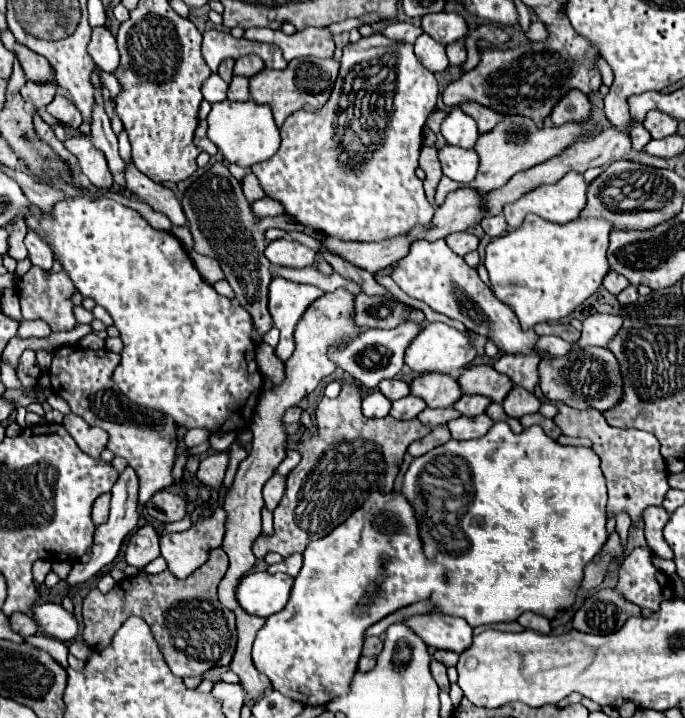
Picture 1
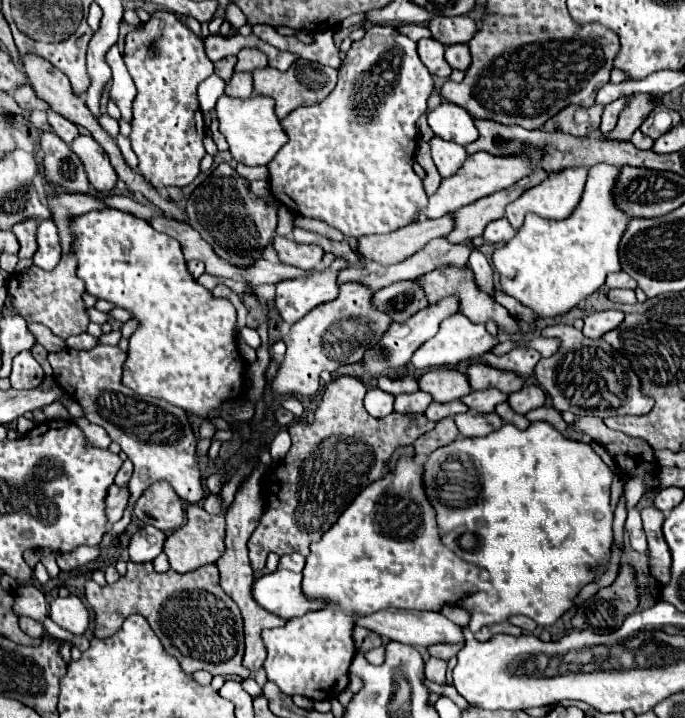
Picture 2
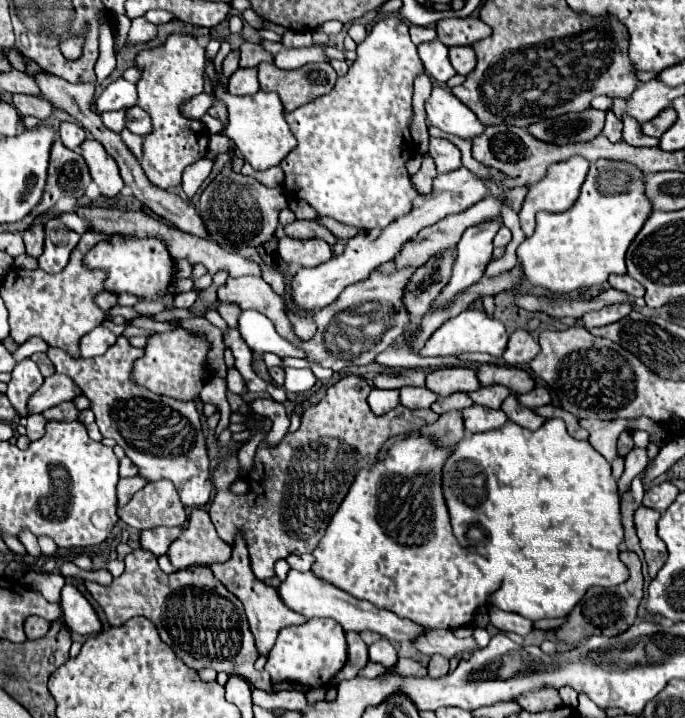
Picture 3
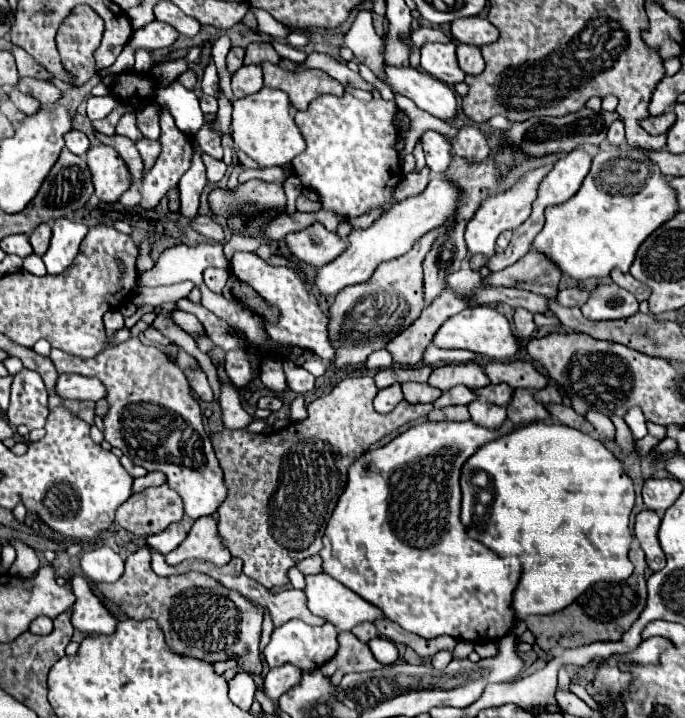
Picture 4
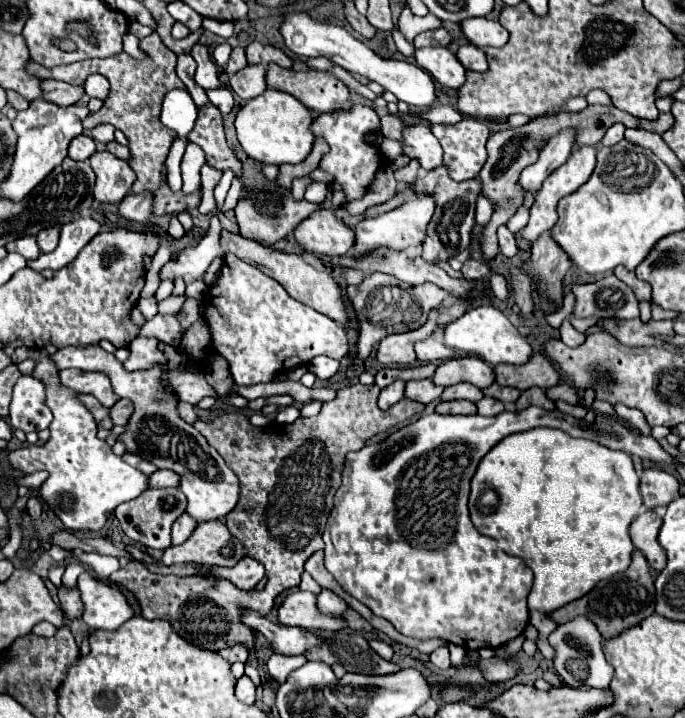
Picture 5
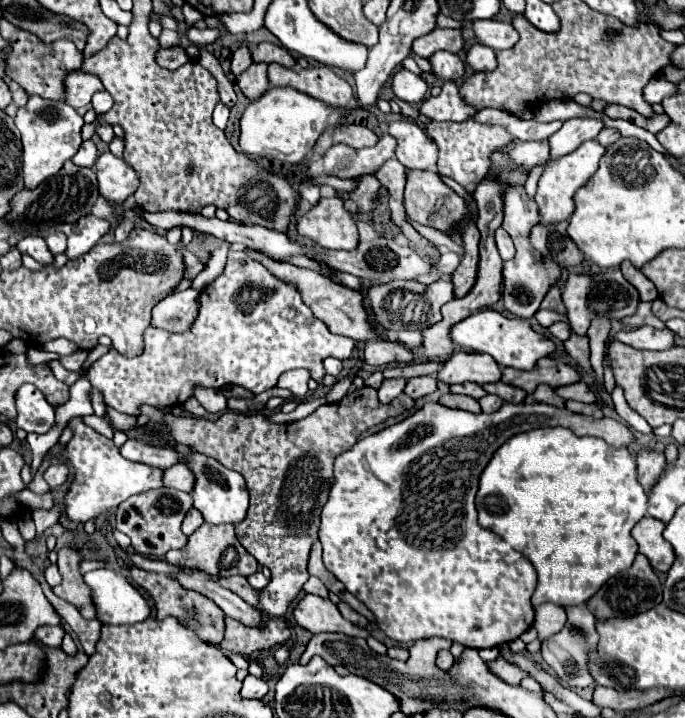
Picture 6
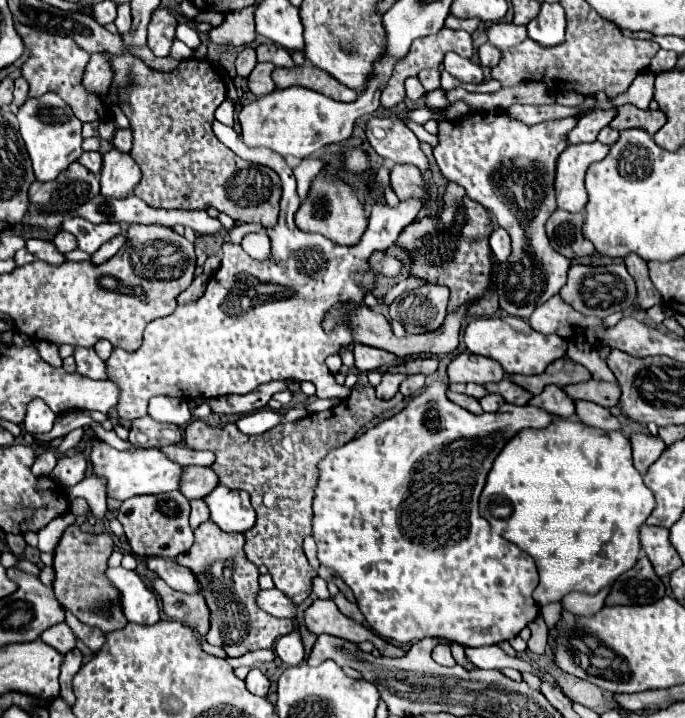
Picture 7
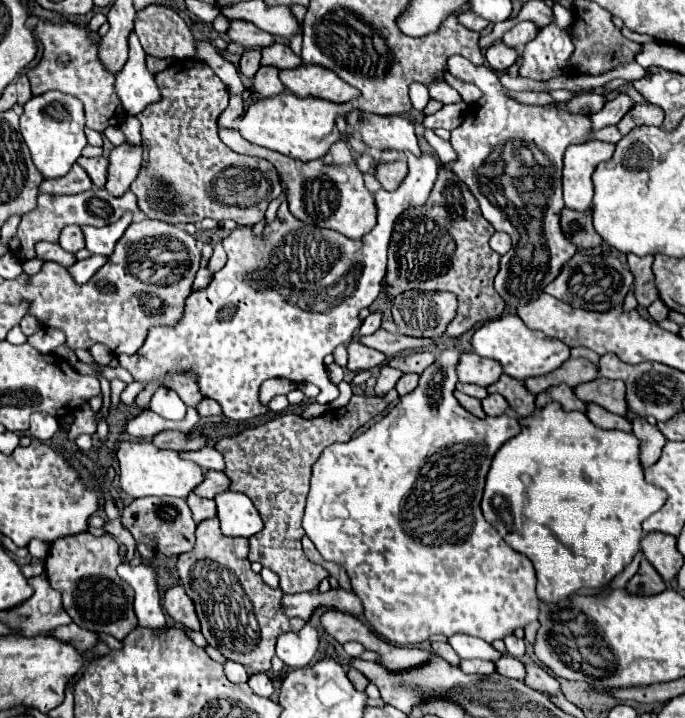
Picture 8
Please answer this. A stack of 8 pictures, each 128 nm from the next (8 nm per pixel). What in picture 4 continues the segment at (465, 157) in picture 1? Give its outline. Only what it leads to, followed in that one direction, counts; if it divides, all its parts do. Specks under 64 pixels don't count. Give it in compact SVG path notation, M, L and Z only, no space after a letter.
M426 130L420 138L422 142L422 148L424 148L424 154L426 154L426 166L432 170L432 172L446 172L446 168L450 166L452 162L452 154L450 154L450 144L448 140L434 132L434 130Z

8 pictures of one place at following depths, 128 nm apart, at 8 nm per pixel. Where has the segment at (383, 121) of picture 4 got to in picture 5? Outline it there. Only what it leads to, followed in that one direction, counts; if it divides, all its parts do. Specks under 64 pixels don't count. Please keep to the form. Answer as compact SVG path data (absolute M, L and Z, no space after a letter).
M360 104L354 106L352 110L342 110L336 120L334 120L334 114L320 114L312 124L314 136L326 138L326 142L330 144L330 152L320 160L320 168L334 174L334 180L338 184L342 184L348 200L362 198L366 194L368 186L372 184L376 172L382 166L380 152L376 150L376 146L368 144L368 140L366 140L366 134L376 130L378 126L380 126L378 114L372 108L360 106Z

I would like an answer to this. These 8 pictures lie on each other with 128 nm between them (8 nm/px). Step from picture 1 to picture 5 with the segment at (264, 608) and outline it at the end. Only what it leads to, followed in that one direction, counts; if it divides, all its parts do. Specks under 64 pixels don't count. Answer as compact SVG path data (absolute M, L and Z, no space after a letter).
M322 590L318 594L318 610L324 612L324 614L334 614L334 616L342 616L344 610L346 610L346 602L336 596L332 590Z

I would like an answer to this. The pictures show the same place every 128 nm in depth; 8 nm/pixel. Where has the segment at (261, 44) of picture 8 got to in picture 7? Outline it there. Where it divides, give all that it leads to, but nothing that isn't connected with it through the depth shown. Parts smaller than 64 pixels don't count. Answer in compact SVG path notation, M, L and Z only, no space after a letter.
M254 6L242 8L242 12L228 12L224 22L208 32L210 42L232 46L248 46L256 40L256 36Z

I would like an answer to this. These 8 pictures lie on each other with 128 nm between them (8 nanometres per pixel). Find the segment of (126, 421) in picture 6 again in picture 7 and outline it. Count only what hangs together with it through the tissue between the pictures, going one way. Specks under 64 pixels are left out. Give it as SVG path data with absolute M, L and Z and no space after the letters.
M150 416L132 420L130 438L134 446L168 446L168 444L180 444L184 442L184 432L172 424L156 422Z

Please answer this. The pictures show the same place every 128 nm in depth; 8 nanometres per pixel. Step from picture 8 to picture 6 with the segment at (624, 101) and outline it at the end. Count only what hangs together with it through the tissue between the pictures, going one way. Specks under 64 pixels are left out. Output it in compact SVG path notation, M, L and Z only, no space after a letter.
M570 118L562 124L562 128L552 134L550 140L550 158L560 158L568 152L574 152L582 142L592 140L604 128L600 118Z

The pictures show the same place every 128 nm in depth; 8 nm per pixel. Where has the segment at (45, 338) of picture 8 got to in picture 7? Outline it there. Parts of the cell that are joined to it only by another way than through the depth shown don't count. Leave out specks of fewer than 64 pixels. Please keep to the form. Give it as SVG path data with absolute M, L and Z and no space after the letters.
M34 340L34 344L36 344L40 356L42 356L48 364L52 364L52 366L56 366L56 368L62 366L62 358L59 356L60 344L46 342L46 340Z

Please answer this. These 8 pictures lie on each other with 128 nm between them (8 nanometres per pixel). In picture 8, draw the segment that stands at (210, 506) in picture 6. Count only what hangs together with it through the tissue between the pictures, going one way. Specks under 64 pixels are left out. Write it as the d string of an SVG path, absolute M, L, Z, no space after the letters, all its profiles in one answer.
M228 490L218 494L214 500L218 506L218 520L226 536L250 538L264 528L264 522L248 496Z

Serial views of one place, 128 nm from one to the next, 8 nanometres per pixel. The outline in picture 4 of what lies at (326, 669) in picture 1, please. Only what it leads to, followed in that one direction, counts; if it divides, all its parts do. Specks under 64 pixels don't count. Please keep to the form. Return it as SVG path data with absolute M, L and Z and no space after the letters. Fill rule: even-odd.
M426 420L402 432L386 446L364 452L348 468L346 488L328 520L324 532L328 546L320 552L324 572L380 608L388 620L426 640L446 634L456 640L482 644L510 634L518 622L512 610L512 594L518 586L522 566L506 566L496 552L466 534L464 524L460 524L460 472L464 462L480 446L516 428L518 426L508 428L508 422L492 430L482 428L472 420ZM290 620L286 622L282 628L274 628L272 630L272 636L270 636L270 642L264 650L264 656L266 656L266 662L270 668L276 668L276 666L282 666L284 662L290 662L294 666L298 666L300 670L314 670L314 668L320 668L324 662L328 662L336 650L338 650L337 630L334 625L326 622L322 626L308 626L300 620Z

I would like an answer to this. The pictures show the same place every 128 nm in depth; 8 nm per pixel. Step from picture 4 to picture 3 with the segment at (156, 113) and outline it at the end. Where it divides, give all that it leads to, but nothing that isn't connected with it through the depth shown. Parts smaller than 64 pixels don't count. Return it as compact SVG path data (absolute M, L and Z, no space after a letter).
M132 106L128 110L128 116L126 116L126 128L134 134L140 134L140 136L146 136L146 132L150 132L152 124L150 124L150 116L140 110L138 106Z

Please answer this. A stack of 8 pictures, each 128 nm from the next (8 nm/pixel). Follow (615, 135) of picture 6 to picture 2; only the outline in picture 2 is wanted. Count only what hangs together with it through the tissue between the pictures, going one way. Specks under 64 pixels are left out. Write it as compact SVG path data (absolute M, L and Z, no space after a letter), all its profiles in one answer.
M620 98L608 106L604 106L604 114L602 114L602 124L600 124L600 132L602 134L608 134L614 130L616 126L616 120L618 120L618 114L622 112L622 108L626 106L626 98Z

